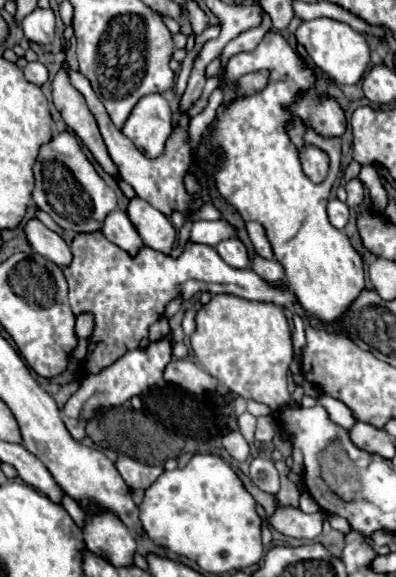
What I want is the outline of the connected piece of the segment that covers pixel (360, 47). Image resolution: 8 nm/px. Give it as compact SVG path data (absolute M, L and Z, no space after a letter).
M334 19L304 21L296 31L296 39L300 45L306 47L308 57L314 61L314 65L320 67L336 83L344 83L344 85L358 83L364 77L366 69L370 67L370 49L368 49L366 37L354 31L346 23L340 23Z

